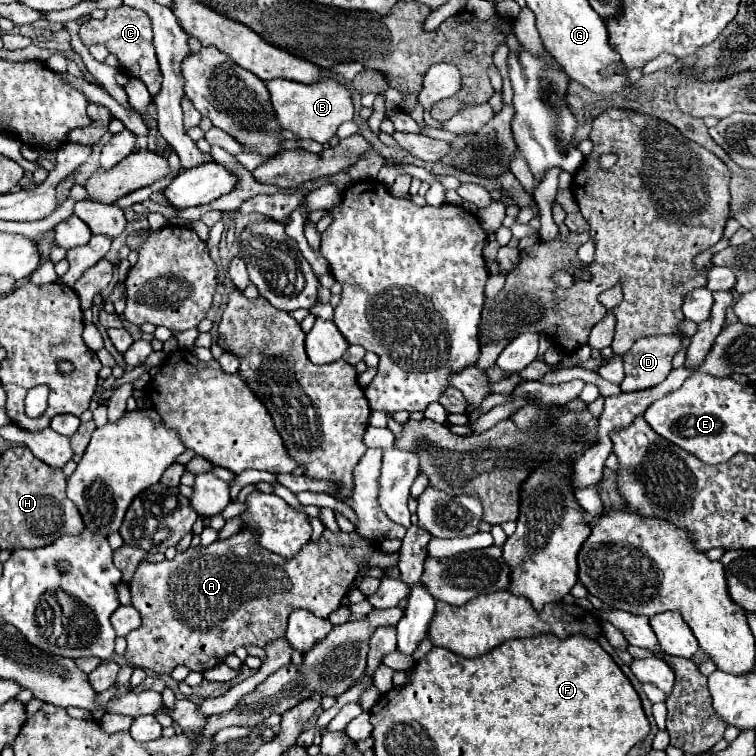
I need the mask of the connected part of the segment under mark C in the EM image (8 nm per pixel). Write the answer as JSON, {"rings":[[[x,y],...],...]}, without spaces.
{"rings":[[[122,4],[116,10],[108,10],[104,20],[94,20],[94,18],[88,20],[80,28],[78,34],[80,34],[80,40],[86,46],[90,46],[94,42],[104,44],[110,50],[110,54],[118,56],[120,70],[126,70],[126,74],[130,74],[130,76],[138,76],[146,84],[146,88],[152,96],[156,96],[160,92],[162,76],[160,76],[158,60],[156,60],[156,50],[154,50],[154,44],[152,44],[152,22],[148,20],[146,12],[140,12],[136,8]]]}

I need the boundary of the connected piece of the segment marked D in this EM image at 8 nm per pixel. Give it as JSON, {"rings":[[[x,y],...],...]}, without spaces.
{"rings":[[[682,334],[666,336],[644,336],[624,354],[626,378],[622,392],[646,390],[660,384],[670,374],[670,360],[682,350]]]}

